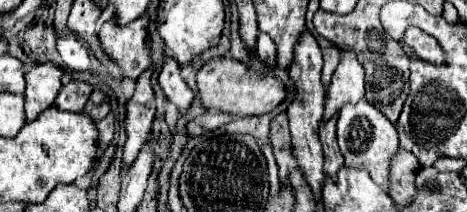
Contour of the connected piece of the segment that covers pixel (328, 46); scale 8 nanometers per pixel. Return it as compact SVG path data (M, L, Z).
M312 29L312 35L316 37L316 41L318 41L320 49L322 49L322 57L324 57L322 83L324 83L324 89L326 89L326 87L328 87L328 83L330 83L330 77L332 77L332 73L334 73L334 69L336 69L338 61L340 61L340 49L338 49L338 47L334 47L328 39L324 39L324 37L320 37L318 33L314 33L314 29Z

